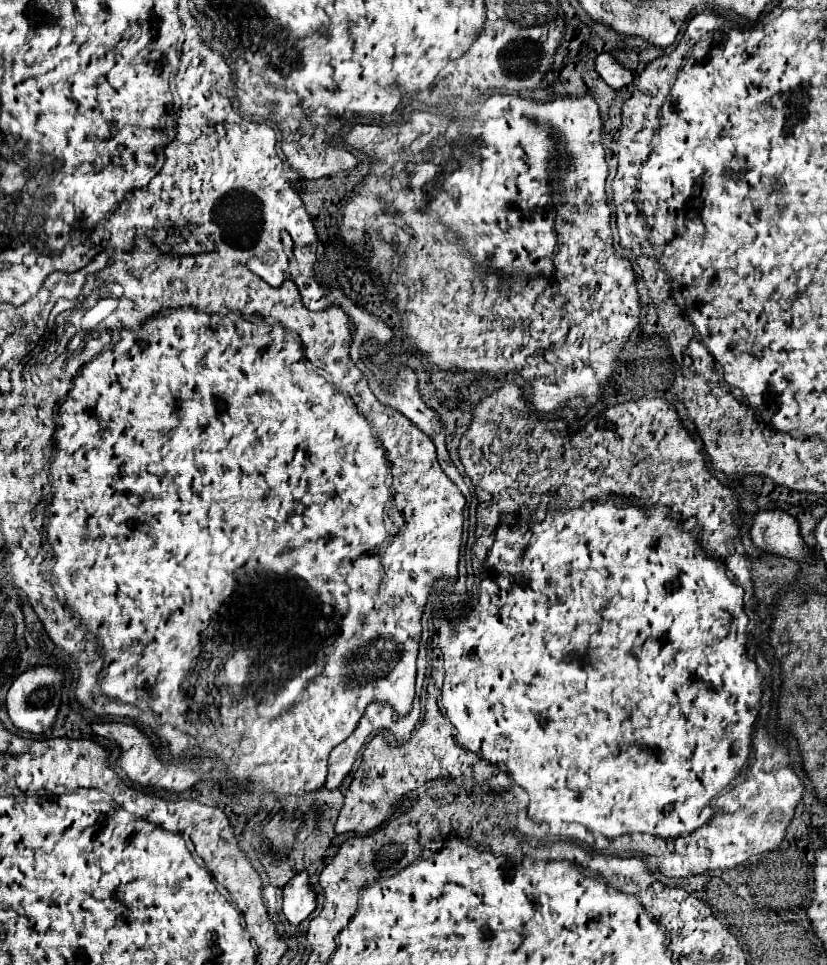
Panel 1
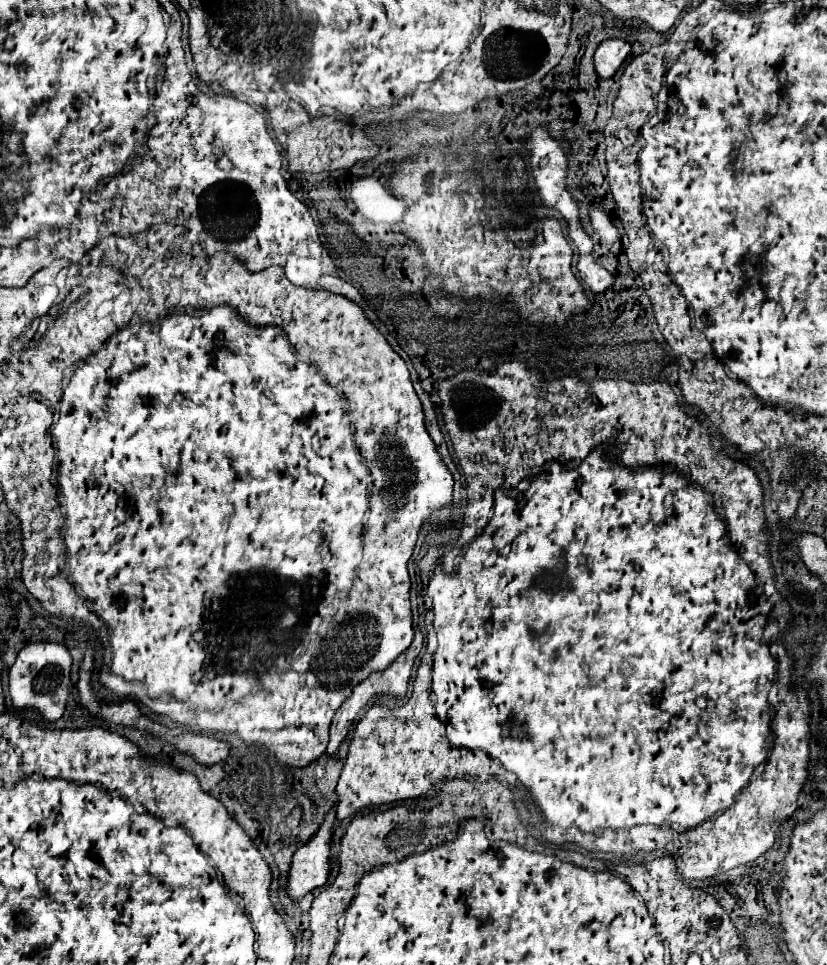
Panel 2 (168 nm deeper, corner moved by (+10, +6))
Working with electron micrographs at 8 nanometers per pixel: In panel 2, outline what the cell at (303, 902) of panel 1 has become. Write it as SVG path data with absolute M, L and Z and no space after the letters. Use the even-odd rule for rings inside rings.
M332 808L318 832L296 850L292 868L288 874L288 894L292 898L302 898L314 888L326 884L330 876L330 842L334 836L336 808Z

